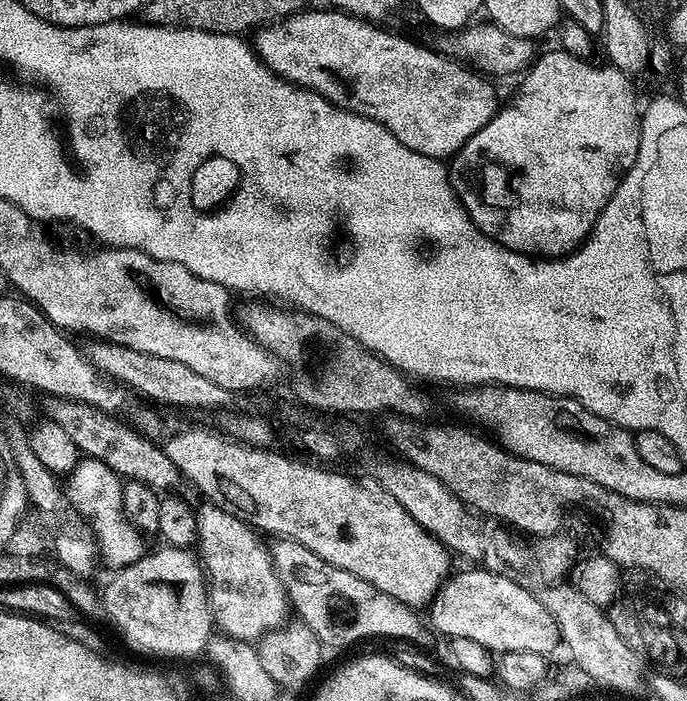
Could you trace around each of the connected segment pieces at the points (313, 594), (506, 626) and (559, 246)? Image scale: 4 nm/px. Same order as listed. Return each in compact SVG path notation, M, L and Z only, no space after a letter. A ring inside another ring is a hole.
M280 538L273 544L276 545L270 548L272 565L288 596L291 611L296 611L295 615L301 622L310 626L325 649L348 648L371 636L390 636L393 641L407 641L412 646L420 646L424 635L430 632L425 617L423 620L417 609L370 586L370 582L350 574L350 570L342 570L318 558L314 550L306 550L306 546L296 540Z
M472 566L469 572L460 572L457 574L449 575L448 579L445 580L443 587L437 592L435 599L432 600L430 605L430 611L432 611L432 620L430 616L430 624L433 629L436 628L438 631L446 635L446 638L457 636L458 638L471 638L472 641L478 642L478 646L486 646L493 654L503 654L505 652L517 652L518 650L534 650L534 654L551 654L552 651L557 647L561 647L562 641L560 638L560 631L558 626L554 622L554 618L550 614L550 610L546 610L546 606L542 606L539 595L534 591L527 592L523 588L519 579L511 576L504 576L502 573L489 572L487 568L483 566Z
M555 51L546 53L544 57L541 55L523 73L522 79L524 81L521 82L516 97L505 108L503 105L497 111L496 117L490 122L486 122L486 126L482 126L482 130L478 130L478 134L474 134L474 138L470 138L470 142L466 142L466 146L462 146L459 152L451 157L450 163L447 165L448 178L452 182L452 188L462 202L462 206L467 210L476 229L504 248L509 248L512 252L521 252L522 255L533 258L568 256L587 240L596 224L596 219L602 214L606 202L610 202L614 190L620 185L622 175L620 160L630 162L634 158L638 158L638 146L640 145L640 117L642 112L639 107L636 109L636 92L632 89L633 81L629 76L611 66L594 68L596 66L593 63L574 58L569 52Z

